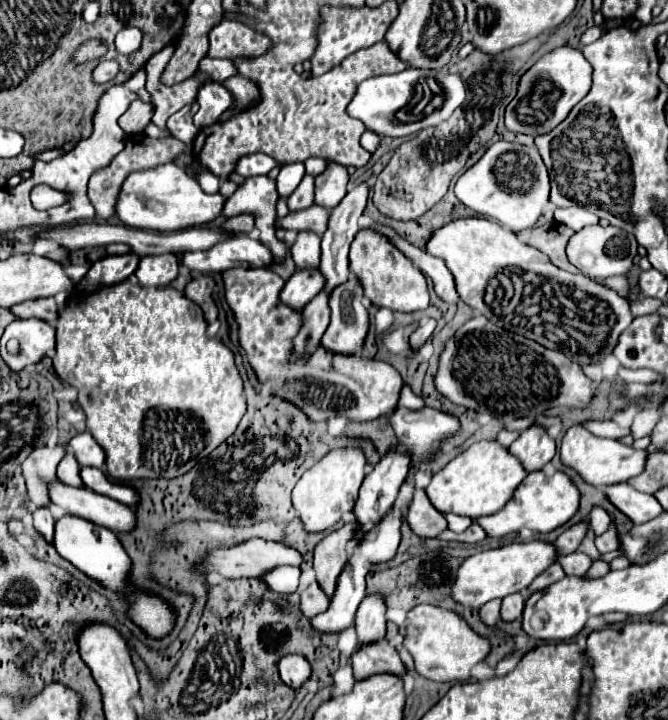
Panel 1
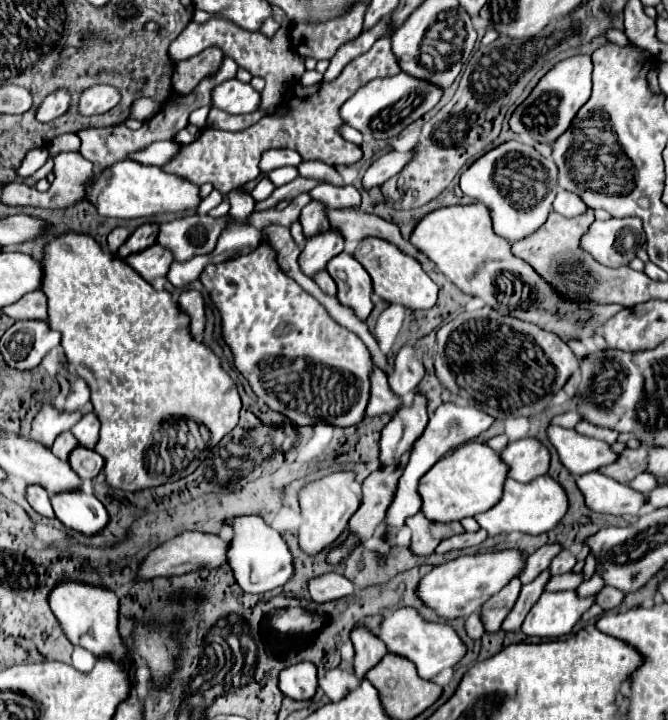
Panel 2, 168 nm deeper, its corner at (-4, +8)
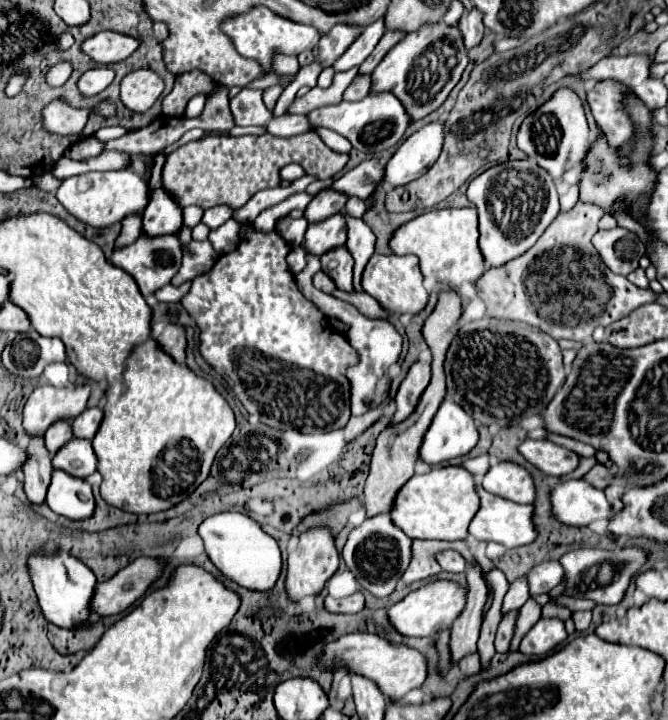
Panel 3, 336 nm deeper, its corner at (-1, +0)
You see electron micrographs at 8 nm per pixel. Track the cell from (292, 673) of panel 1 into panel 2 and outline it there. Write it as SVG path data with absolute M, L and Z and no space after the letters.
M304 661L304 663L296 663L296 665L286 667L278 677L278 689L294 701L312 699L318 689L316 665Z

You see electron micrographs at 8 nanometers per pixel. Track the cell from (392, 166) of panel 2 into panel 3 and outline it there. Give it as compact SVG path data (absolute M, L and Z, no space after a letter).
M435 121L407 137L395 155L387 161L383 183L389 187L407 185L419 179L437 161L443 145L443 121Z

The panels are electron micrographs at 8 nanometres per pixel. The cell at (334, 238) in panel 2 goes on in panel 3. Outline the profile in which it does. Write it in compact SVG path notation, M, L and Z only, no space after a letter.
M337 213L331 215L329 219L309 225L307 233L305 233L305 241L303 247L307 249L307 253L321 257L325 255L331 247L343 247L347 233L345 233L345 213Z

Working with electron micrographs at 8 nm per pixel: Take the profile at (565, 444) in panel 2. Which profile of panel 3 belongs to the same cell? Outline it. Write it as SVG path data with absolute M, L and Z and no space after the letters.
M527 439L521 447L519 447L521 455L533 463L535 467L539 467L543 473L547 475L569 475L571 471L575 471L579 467L579 455L575 451L569 451L549 439Z

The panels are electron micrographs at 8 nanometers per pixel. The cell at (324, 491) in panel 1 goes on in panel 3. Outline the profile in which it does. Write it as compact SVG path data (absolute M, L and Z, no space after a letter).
M321 525L321 527L313 527L313 529L303 531L299 535L299 545L289 553L289 559L287 559L285 587L287 587L289 597L293 601L299 601L305 595L317 595L323 589L325 581L337 571L339 559L341 559L341 553L335 547L335 537L329 527Z

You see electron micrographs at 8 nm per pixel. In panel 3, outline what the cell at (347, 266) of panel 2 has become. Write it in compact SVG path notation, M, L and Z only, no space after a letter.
M347 247L331 249L321 257L323 271L335 281L339 291L355 293L353 289L353 257L349 255Z

